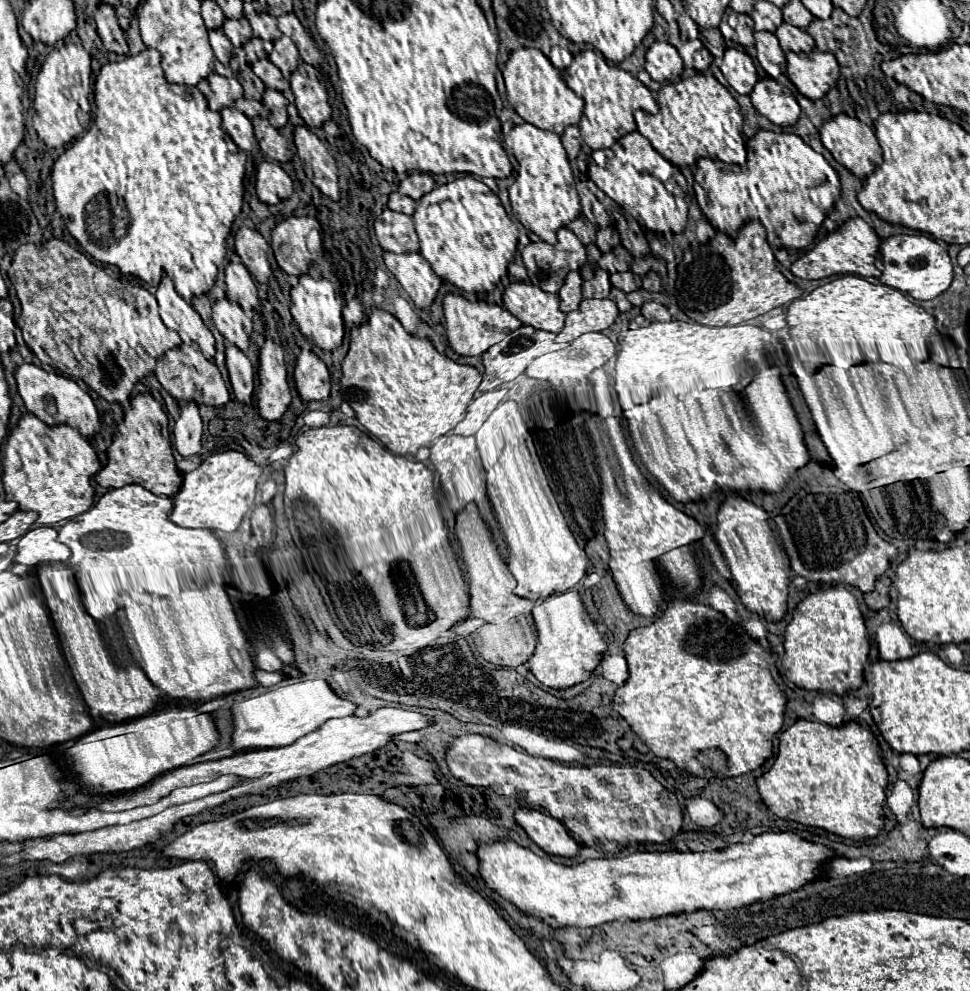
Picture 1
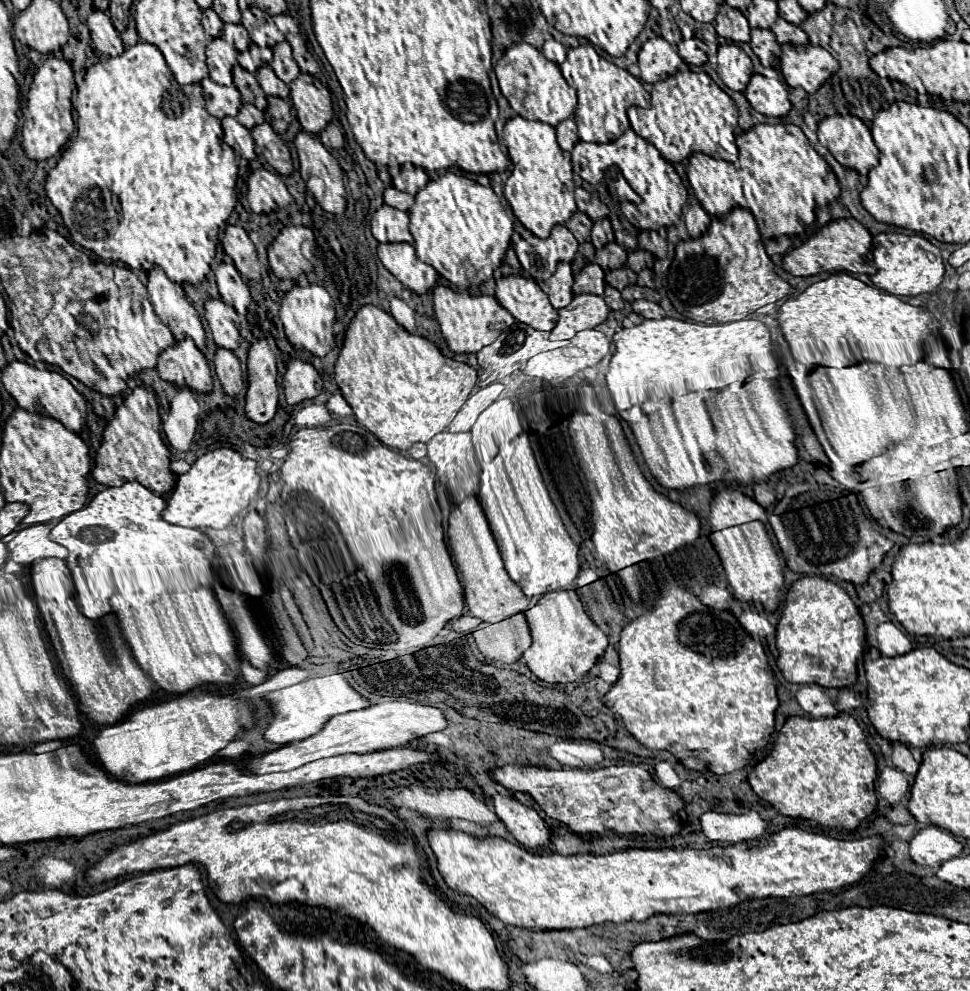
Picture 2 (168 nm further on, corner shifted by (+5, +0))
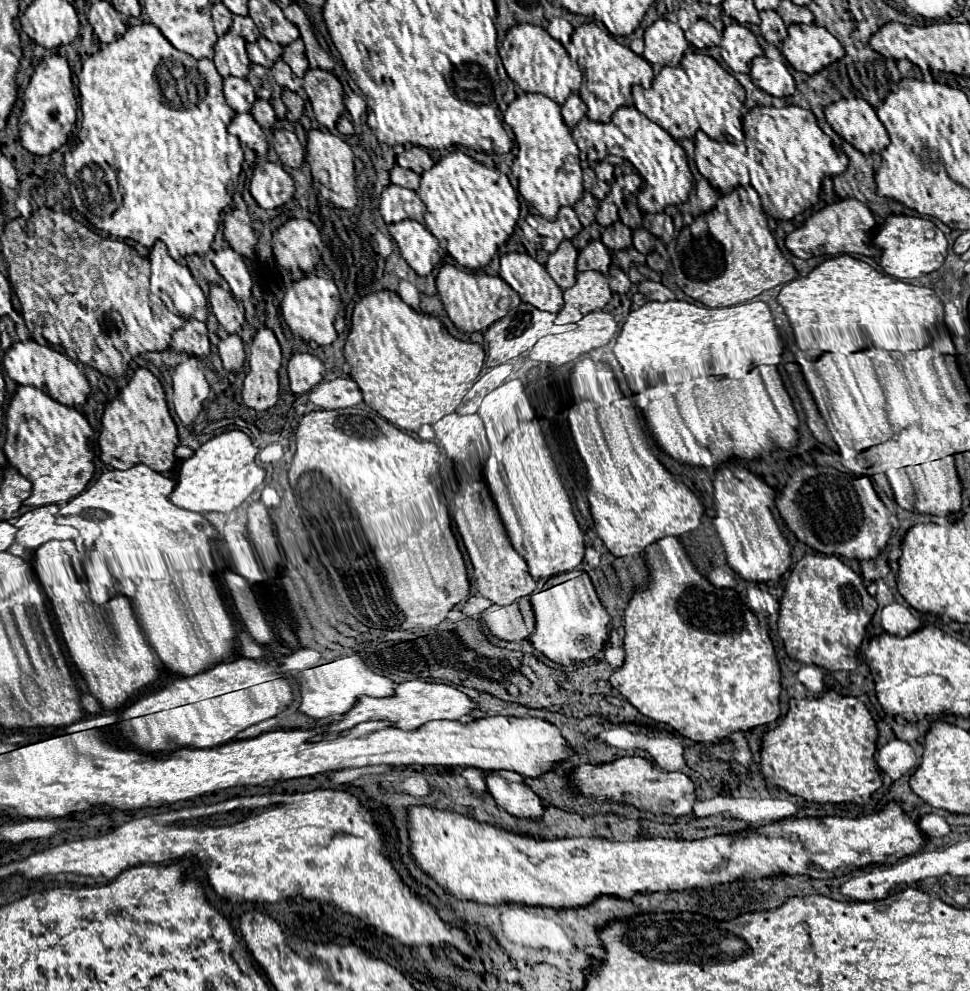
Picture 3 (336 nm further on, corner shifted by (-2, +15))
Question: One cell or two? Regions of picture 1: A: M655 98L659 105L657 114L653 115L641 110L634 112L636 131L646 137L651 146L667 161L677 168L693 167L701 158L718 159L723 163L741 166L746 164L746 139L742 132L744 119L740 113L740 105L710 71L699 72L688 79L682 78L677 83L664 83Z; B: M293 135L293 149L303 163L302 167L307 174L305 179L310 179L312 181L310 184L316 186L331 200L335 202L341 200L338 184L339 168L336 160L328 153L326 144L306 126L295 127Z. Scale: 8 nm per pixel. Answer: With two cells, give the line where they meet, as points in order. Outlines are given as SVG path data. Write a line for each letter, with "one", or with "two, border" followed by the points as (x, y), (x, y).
A: one
B: one

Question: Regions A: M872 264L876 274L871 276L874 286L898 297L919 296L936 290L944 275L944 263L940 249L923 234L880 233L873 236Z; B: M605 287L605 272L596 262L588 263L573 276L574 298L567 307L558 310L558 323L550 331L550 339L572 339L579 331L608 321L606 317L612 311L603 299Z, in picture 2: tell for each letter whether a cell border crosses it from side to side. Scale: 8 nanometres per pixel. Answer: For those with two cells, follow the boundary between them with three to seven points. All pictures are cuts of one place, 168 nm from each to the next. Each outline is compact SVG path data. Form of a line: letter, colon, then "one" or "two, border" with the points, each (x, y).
A: one
B: two, border (575, 294), (592, 292), (602, 296)

